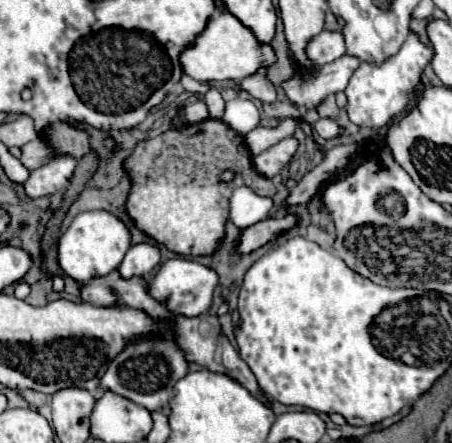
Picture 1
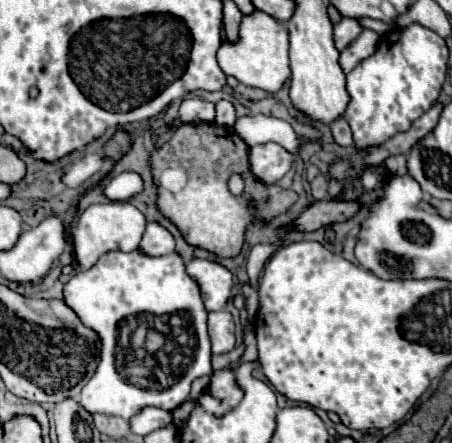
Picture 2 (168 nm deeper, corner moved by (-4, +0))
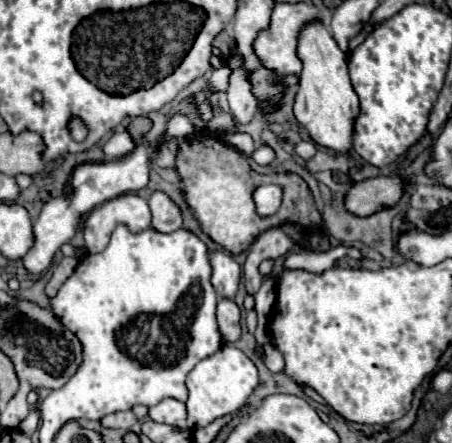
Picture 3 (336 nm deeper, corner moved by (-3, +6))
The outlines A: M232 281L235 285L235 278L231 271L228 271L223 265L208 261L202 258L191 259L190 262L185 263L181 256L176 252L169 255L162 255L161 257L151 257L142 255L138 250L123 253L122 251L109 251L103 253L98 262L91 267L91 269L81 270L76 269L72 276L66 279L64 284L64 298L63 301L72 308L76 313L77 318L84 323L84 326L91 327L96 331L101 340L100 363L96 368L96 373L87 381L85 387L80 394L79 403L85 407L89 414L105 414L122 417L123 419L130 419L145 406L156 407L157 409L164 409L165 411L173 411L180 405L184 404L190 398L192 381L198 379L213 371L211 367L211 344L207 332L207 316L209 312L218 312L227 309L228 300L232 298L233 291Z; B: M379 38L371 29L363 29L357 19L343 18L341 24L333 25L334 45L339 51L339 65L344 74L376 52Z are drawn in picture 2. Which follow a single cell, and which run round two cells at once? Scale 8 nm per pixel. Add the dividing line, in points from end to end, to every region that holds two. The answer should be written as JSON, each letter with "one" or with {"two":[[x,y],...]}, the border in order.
{"A":{"two":[[185,263],[184,269],[199,288],[203,307],[208,312]]},"B":{"two":[[363,29],[351,42],[339,52]]}}

